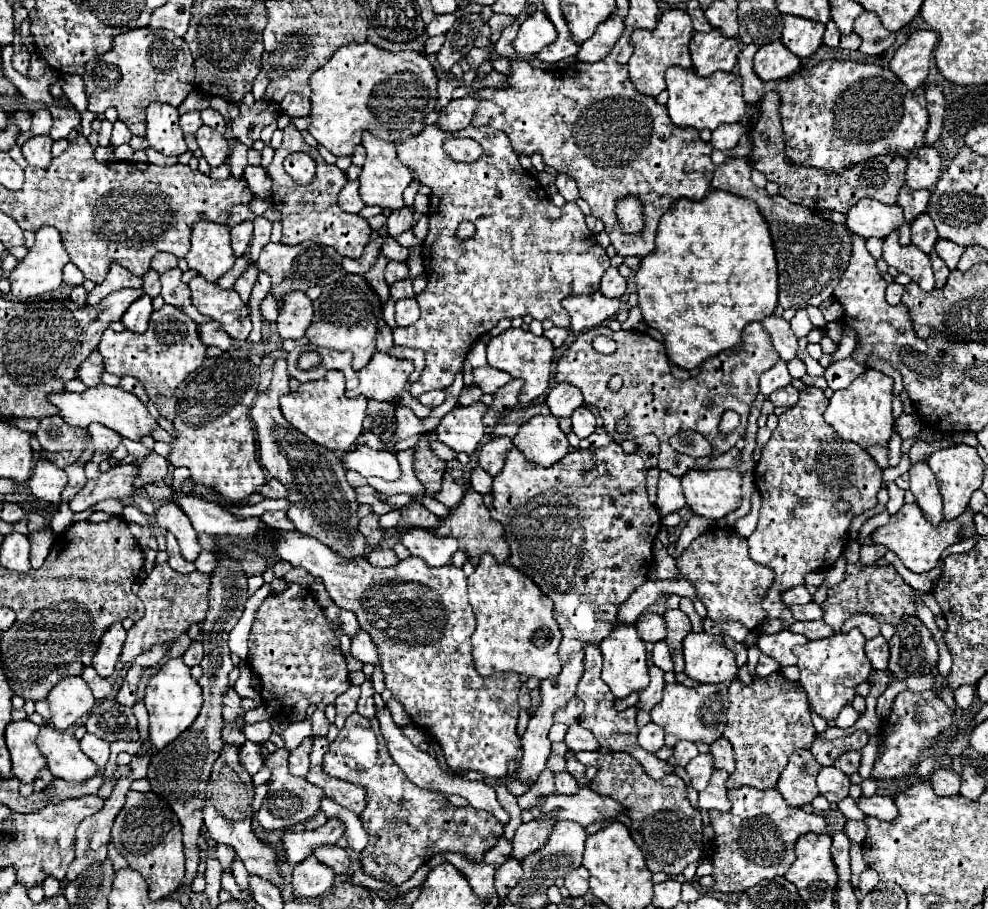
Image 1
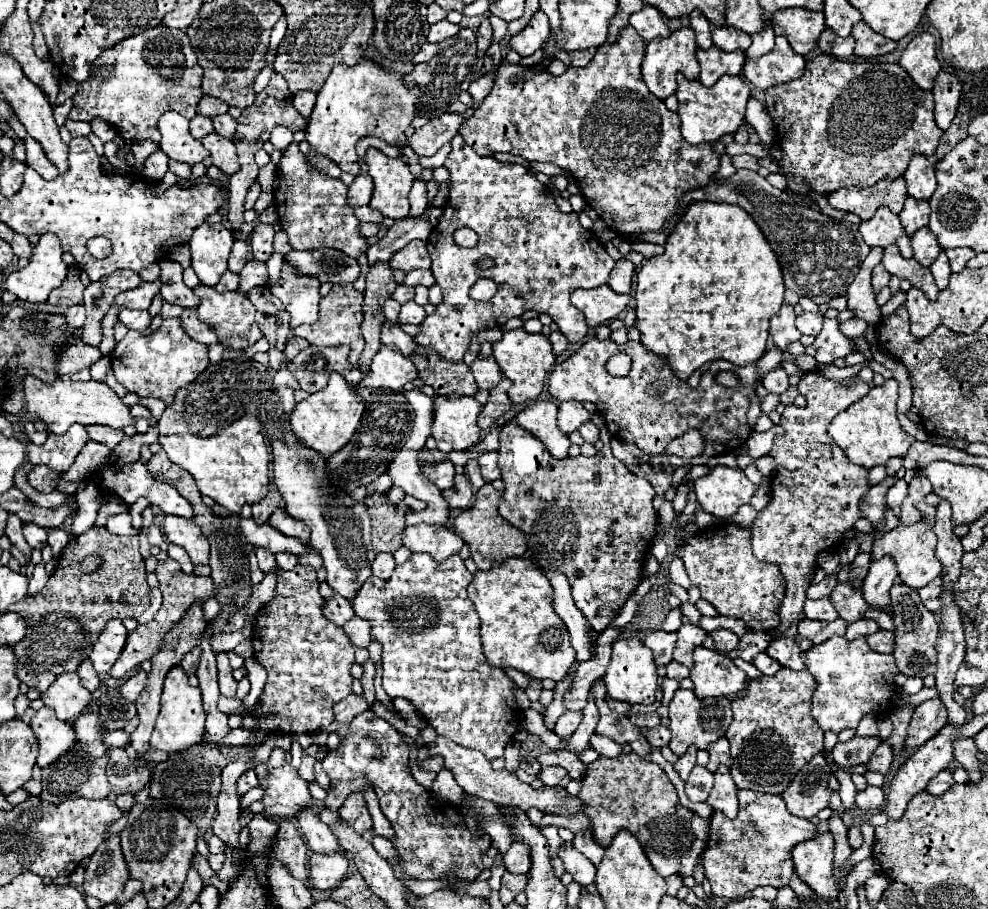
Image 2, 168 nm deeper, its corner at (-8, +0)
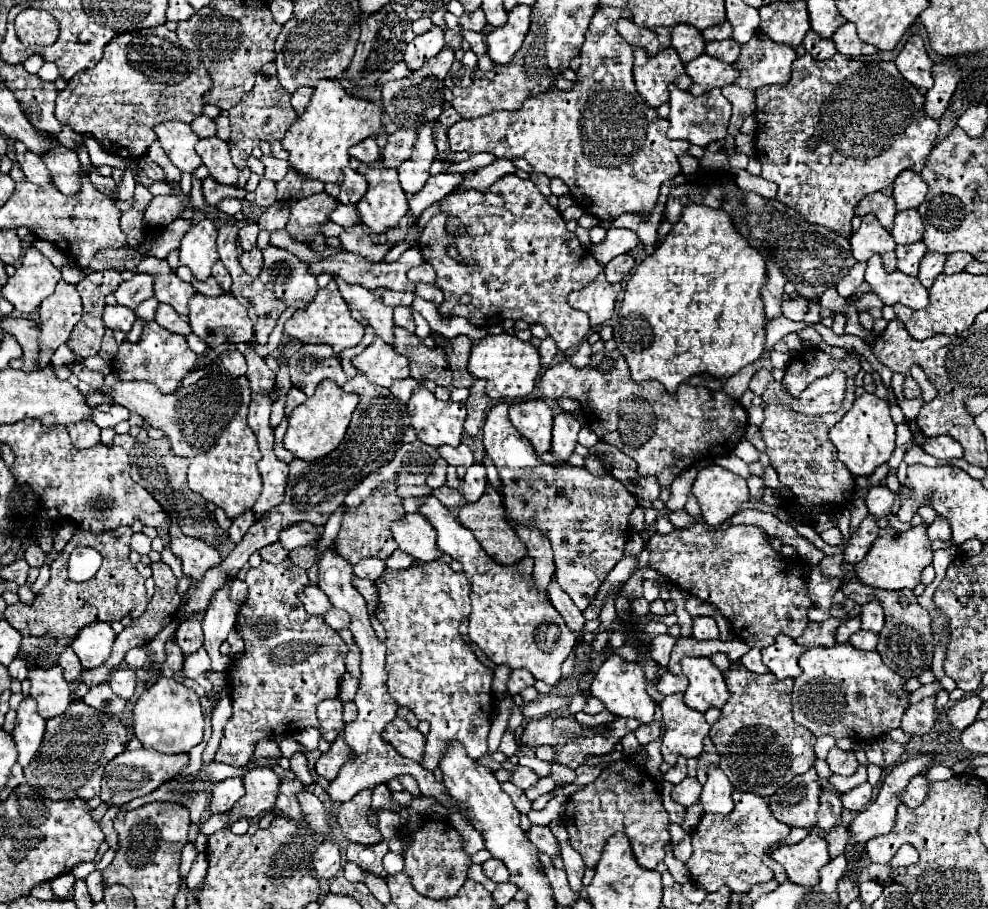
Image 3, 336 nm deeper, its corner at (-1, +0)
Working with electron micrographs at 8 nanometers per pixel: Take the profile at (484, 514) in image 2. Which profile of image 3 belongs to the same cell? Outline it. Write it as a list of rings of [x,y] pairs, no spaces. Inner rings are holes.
[[[486,487],[484,495],[474,505],[462,505],[460,513],[458,513],[458,521],[474,533],[474,537],[478,539],[482,549],[500,565],[514,565],[516,561],[526,557],[526,545],[522,545],[518,535],[514,533],[512,525],[506,521],[506,513],[502,509],[502,499],[494,487]]]

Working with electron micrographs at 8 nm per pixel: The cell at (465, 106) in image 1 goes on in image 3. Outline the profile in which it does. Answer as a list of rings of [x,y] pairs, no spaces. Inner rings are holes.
[[[396,131],[394,135],[390,135],[382,151],[384,167],[388,169],[400,167],[400,163],[406,161],[406,157],[410,157],[412,147],[414,147],[414,131]]]

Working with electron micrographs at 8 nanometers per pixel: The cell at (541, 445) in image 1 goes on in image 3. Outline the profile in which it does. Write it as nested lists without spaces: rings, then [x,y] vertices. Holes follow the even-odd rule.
[[[530,399],[510,405],[510,421],[526,437],[538,455],[548,453],[552,437],[552,411],[544,399]]]

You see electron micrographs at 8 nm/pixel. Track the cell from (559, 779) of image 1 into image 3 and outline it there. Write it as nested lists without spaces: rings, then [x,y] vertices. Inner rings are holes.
[[[516,767],[514,771],[512,771],[512,775],[510,775],[510,783],[514,783],[518,789],[522,789],[522,791],[526,791],[526,789],[530,789],[532,785],[536,785],[536,781],[538,781],[538,775],[532,771],[532,769],[528,769],[528,767]]]

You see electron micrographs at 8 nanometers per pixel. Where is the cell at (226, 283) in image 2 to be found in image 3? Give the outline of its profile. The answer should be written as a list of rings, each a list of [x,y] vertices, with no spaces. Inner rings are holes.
[[[214,277],[206,279],[206,281],[198,281],[198,279],[192,279],[192,287],[202,293],[202,295],[208,295],[208,297],[218,297],[222,295],[222,291],[218,289],[218,283],[214,281]]]

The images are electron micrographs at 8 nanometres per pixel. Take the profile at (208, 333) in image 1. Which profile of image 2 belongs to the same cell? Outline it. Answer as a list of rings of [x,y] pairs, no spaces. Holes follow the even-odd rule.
[[[185,309],[183,315],[181,315],[181,321],[183,321],[183,327],[187,331],[187,335],[199,343],[205,343],[205,345],[213,345],[219,341],[217,333],[213,333],[215,329],[203,321],[199,321],[195,309]]]

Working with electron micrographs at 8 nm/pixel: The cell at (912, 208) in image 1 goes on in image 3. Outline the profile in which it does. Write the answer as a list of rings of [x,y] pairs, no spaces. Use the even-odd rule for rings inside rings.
[[[916,209],[896,213],[892,237],[898,245],[910,245],[914,241],[922,241],[922,235],[924,235],[924,225]]]

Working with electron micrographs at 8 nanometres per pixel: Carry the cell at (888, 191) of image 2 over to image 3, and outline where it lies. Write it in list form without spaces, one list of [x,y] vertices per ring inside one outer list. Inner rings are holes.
[[[872,193],[872,195],[866,195],[860,203],[858,203],[858,209],[856,209],[856,215],[864,217],[864,215],[876,215],[876,219],[880,221],[880,225],[890,231],[892,229],[892,223],[894,223],[894,215],[896,215],[896,205],[894,205],[894,197],[886,197],[886,195],[880,195],[880,193]]]

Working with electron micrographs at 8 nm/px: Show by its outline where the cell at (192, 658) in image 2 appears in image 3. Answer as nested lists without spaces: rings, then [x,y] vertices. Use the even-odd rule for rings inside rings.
[[[172,637],[166,643],[166,659],[162,663],[162,675],[172,677],[178,671],[182,671],[182,649],[178,649],[176,637]]]

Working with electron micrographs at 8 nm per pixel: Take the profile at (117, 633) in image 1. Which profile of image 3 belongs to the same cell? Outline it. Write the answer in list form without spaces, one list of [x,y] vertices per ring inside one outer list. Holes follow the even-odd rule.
[[[90,623],[78,631],[78,637],[74,637],[70,647],[78,655],[84,669],[94,669],[110,655],[114,637],[116,633],[110,623]]]

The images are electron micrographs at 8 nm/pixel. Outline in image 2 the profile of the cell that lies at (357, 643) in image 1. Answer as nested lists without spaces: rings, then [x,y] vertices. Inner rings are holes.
[[[353,617],[353,621],[349,621],[349,625],[345,625],[343,629],[355,647],[363,647],[363,649],[369,647],[371,633],[369,633],[369,623],[365,619]]]

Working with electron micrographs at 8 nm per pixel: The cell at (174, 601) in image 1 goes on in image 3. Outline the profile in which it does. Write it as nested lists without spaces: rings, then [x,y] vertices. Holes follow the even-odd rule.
[[[152,563],[150,567],[152,567],[152,579],[154,579],[154,583],[156,583],[156,591],[154,591],[154,595],[150,597],[146,611],[144,611],[138,619],[134,619],[130,627],[126,627],[120,635],[116,635],[116,641],[114,641],[114,647],[112,647],[110,657],[108,657],[100,667],[90,669],[90,671],[84,671],[82,677],[78,679],[80,683],[84,683],[84,685],[88,685],[88,687],[94,687],[94,685],[100,685],[100,683],[108,681],[110,673],[122,665],[124,653],[126,653],[128,649],[140,647],[140,645],[148,645],[148,643],[156,637],[156,633],[162,631],[162,629],[174,619],[174,615],[176,615],[176,611],[178,611],[178,605],[180,605],[180,595],[176,593],[176,583],[178,583],[178,581],[176,581],[176,577],[170,573],[170,567],[168,567],[166,563]]]

